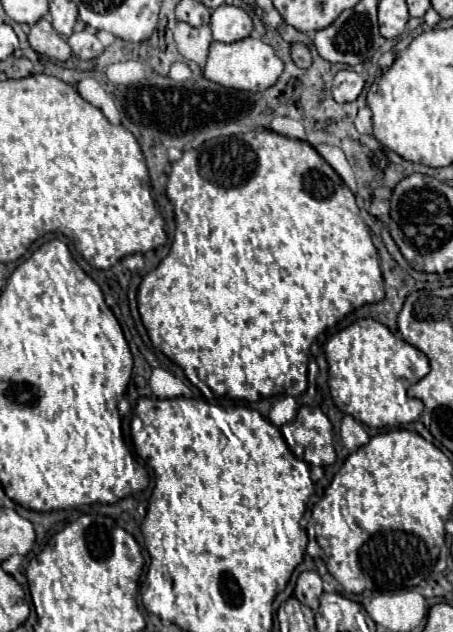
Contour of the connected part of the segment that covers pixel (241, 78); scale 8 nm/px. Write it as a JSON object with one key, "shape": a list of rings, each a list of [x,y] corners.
{"shape":[[[243,38],[239,42],[231,42],[231,44],[221,44],[221,42],[213,42],[209,48],[209,60],[203,68],[203,74],[207,80],[217,82],[221,86],[227,88],[235,88],[235,90],[249,90],[249,92],[259,92],[259,90],[267,90],[271,88],[277,78],[283,72],[283,60],[275,54],[275,50],[265,44],[259,38]]]}

